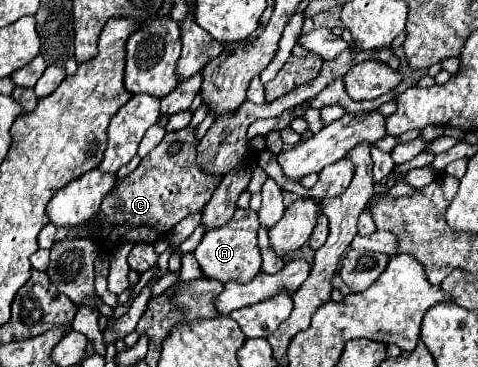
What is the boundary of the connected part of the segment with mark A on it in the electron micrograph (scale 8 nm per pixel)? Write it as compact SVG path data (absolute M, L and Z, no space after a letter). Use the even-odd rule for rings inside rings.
M246 208L246 210L236 210L232 220L218 228L218 230L208 230L202 238L202 242L198 244L194 256L204 272L206 278L214 278L218 282L250 282L258 272L260 272L260 250L258 250L258 216L254 210Z

